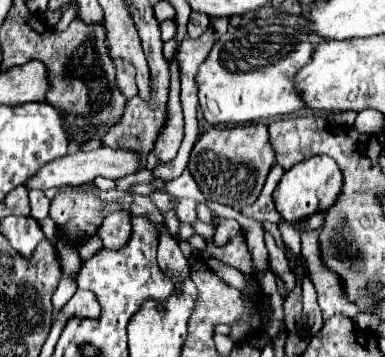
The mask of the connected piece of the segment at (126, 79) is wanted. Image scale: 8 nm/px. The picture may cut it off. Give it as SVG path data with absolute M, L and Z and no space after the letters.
M117 58L114 60L115 68L118 70L116 80L118 89L125 98L133 98L137 96L137 84L135 84L135 68L131 66L131 62Z

